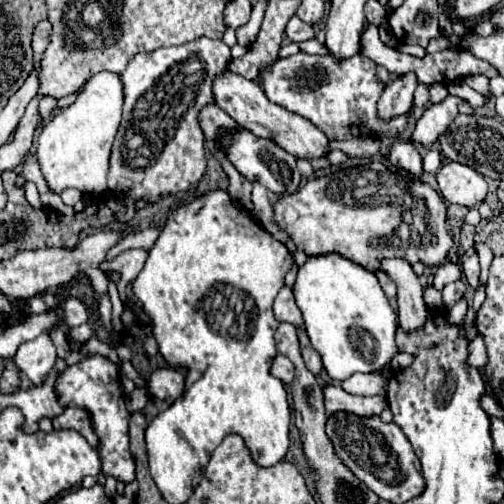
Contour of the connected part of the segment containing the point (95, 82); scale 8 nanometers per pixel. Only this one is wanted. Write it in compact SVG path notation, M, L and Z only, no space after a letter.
M95 73L79 93L77 101L59 111L41 131L37 153L41 153L41 173L51 193L61 195L65 189L79 189L91 195L107 191L107 169L113 137L121 123L123 85L115 73Z

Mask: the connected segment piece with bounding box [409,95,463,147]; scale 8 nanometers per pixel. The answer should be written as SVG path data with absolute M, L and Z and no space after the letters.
M447 95L443 101L433 103L431 107L427 107L423 111L423 115L417 119L417 125L415 125L409 141L421 143L425 147L439 141L439 137L445 133L445 129L453 123L455 115L459 113L457 111L459 103L463 103L461 97Z

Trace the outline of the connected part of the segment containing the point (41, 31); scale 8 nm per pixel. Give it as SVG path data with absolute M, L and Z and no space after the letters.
M41 21L33 33L33 51L37 55L43 55L47 45L49 45L49 37L51 37L51 23L49 21Z

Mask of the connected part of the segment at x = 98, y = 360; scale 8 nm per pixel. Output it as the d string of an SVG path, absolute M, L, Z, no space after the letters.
M89 355L83 361L67 367L55 381L55 393L61 405L75 405L91 415L93 429L99 437L99 459L101 475L115 477L125 485L135 481L135 461L129 451L129 419L131 413L125 405L125 391L121 385L119 367L103 355Z

